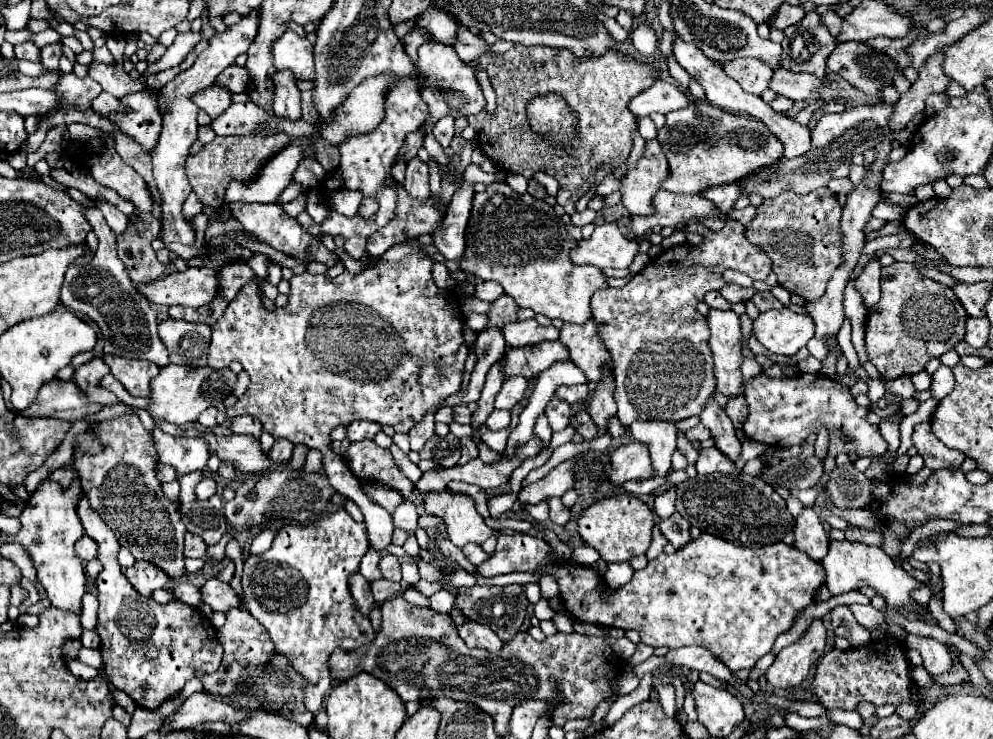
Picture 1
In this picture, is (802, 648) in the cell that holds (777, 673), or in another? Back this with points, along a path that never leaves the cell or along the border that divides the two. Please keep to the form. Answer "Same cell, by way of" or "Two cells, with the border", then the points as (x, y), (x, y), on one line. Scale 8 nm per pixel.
Same cell, by way of (791, 661)

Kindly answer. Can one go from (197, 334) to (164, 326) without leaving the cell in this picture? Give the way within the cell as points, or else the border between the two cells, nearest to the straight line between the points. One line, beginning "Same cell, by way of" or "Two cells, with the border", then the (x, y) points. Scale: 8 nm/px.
Same cell, by way of (182, 328)

